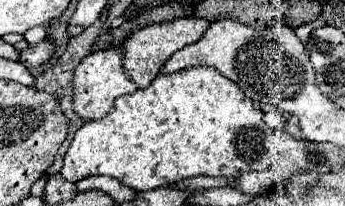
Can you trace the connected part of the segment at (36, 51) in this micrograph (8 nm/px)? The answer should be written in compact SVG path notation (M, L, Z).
M41 41L37 45L29 45L25 51L21 51L19 61L25 67L37 67L43 61L47 61L51 55L53 55L53 45L49 41Z

